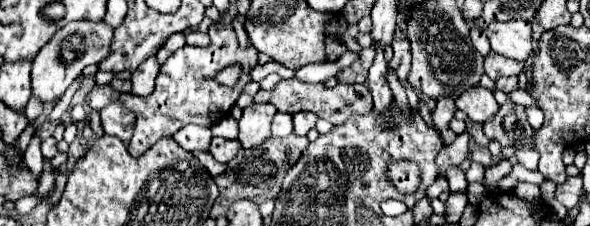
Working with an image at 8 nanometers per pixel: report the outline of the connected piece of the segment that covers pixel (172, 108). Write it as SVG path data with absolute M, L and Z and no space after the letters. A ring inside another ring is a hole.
M211 25L209 29L211 45L209 47L191 47L185 45L179 51L175 51L163 65L157 75L157 85L153 95L149 97L135 97L131 93L119 93L111 85L95 85L85 101L91 109L101 111L109 103L121 103L129 111L135 113L137 125L135 125L135 137L127 145L127 151L133 157L141 157L149 147L153 147L159 139L175 135L181 127L187 123L211 127L219 119L223 119L231 107L235 105L239 93L249 83L249 71L257 65L257 49L249 47L247 51L239 49L237 35L231 25ZM229 65L241 65L243 67L243 79L237 81L235 87L225 87L215 81L215 75L223 71Z

